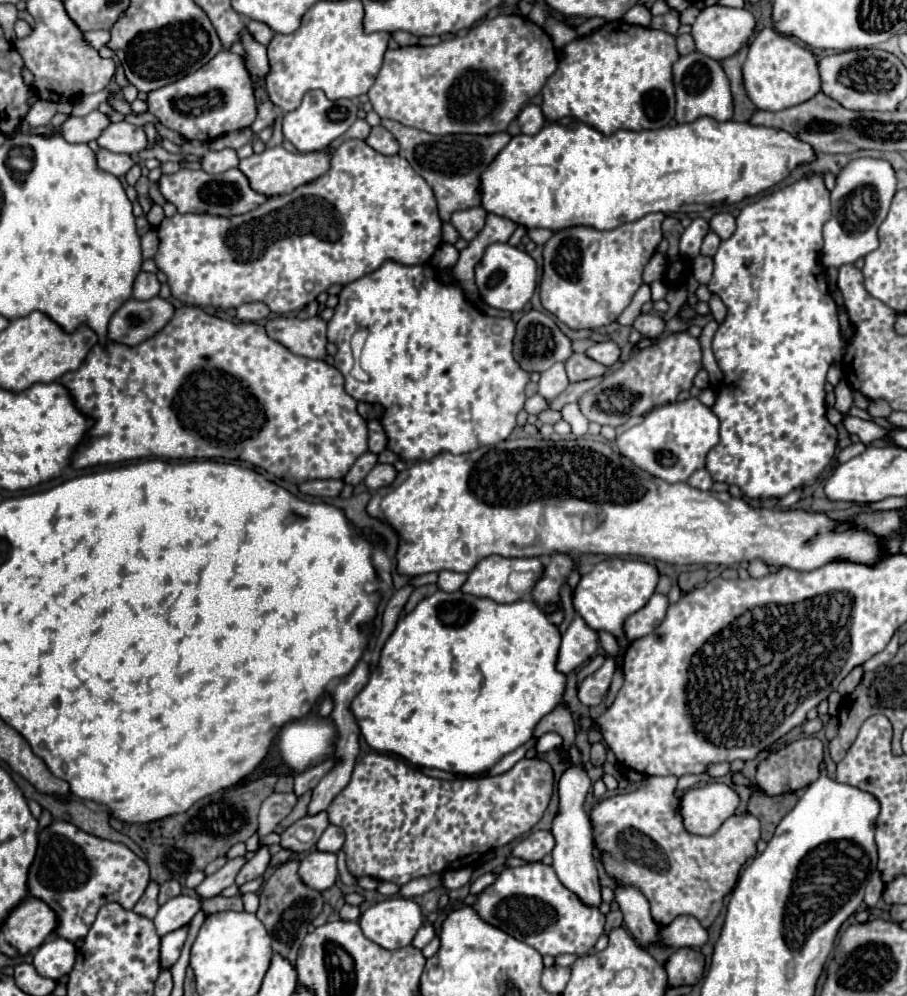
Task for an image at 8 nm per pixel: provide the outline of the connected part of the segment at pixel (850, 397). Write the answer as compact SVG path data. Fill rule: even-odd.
M842 379L834 388L835 405L834 408L842 414L846 414L854 403L854 391L846 380Z

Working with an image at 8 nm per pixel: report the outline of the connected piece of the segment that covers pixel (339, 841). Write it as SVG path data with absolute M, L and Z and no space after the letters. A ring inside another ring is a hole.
M330 825L322 833L322 837L318 839L316 849L318 851L328 851L328 853L338 853L342 849L342 845L344 845L344 831L340 827L336 827L336 825Z

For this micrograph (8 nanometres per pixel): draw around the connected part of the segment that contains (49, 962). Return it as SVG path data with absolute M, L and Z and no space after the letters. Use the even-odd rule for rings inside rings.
M52 937L44 941L34 953L34 967L42 977L60 979L72 971L76 959L76 947L68 939Z

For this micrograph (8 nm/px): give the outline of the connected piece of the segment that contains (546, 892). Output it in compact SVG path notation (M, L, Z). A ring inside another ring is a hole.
M526 863L514 869L504 869L490 887L476 895L472 907L482 921L534 947L540 955L584 955L602 935L604 915L596 907L584 905L558 881L554 869L544 863Z

